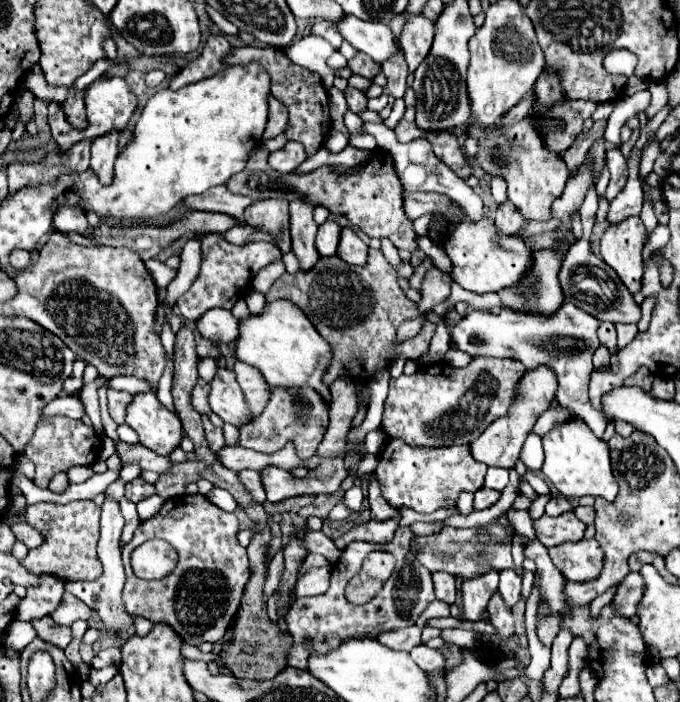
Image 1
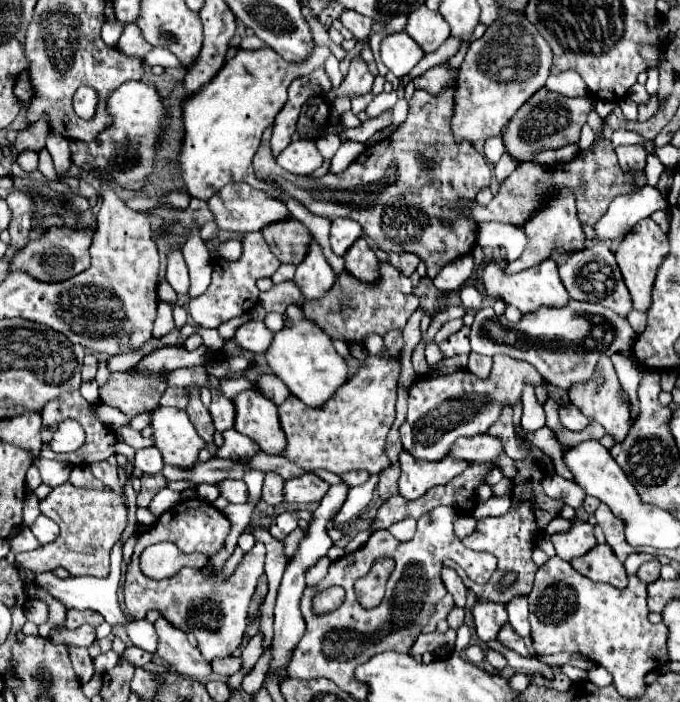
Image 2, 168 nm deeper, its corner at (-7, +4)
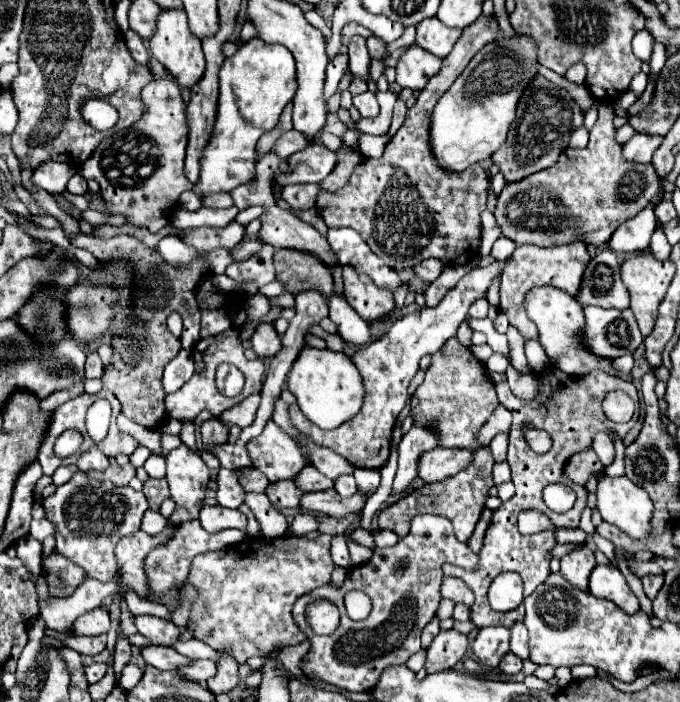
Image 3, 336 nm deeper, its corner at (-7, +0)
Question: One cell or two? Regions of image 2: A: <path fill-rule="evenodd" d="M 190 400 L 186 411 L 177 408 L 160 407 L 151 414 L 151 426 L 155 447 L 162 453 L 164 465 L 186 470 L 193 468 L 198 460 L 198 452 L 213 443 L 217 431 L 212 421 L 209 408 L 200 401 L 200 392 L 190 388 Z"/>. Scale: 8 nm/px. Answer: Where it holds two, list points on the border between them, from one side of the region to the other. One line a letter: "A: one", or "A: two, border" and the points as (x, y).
A: two, border (185, 411), (193, 428), (206, 445)

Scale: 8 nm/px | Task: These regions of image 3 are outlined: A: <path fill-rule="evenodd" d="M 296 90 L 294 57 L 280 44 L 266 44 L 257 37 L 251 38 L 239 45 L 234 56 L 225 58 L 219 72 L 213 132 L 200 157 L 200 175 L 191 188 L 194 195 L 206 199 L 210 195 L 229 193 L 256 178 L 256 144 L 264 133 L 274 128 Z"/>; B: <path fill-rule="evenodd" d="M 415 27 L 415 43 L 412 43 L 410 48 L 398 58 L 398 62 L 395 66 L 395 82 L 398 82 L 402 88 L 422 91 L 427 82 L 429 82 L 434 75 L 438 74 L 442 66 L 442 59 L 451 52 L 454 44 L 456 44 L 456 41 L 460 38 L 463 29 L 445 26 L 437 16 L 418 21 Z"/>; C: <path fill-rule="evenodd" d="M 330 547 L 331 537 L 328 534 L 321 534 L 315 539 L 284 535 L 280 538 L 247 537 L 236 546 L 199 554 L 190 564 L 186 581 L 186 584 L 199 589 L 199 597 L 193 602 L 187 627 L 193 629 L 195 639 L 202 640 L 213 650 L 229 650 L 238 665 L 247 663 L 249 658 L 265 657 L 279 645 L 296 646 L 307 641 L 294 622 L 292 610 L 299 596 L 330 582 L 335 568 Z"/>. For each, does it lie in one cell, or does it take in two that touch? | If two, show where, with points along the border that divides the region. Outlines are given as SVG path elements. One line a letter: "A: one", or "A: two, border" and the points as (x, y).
A: one
B: two, border (414, 43), (428, 51), (442, 58)
C: one

